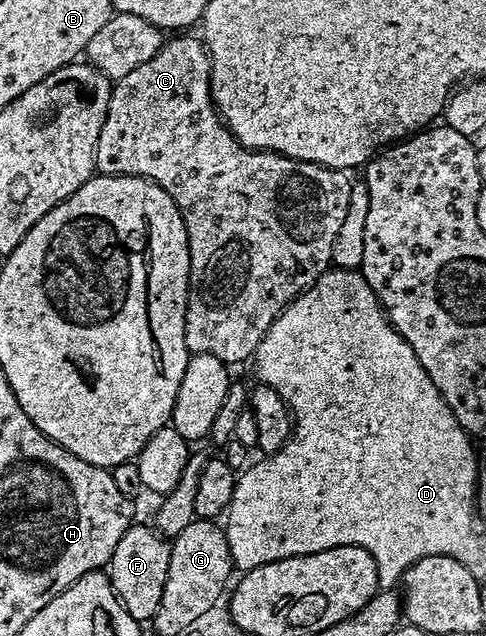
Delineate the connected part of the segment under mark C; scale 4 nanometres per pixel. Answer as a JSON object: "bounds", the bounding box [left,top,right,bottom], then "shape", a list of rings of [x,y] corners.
{"bounds":[95,33,352,365],"shape":[[[183,33],[160,46],[153,57],[149,57],[133,73],[121,77],[111,88],[111,100],[105,117],[105,125],[101,125],[101,137],[97,141],[95,169],[100,175],[132,175],[153,181],[177,205],[183,218],[187,244],[189,245],[189,277],[187,278],[187,312],[185,313],[185,345],[191,355],[209,353],[209,357],[217,357],[228,365],[239,363],[242,359],[250,360],[255,354],[261,337],[273,325],[273,321],[293,302],[300,293],[315,284],[316,279],[332,266],[331,254],[333,241],[337,241],[337,232],[345,222],[345,212],[349,209],[349,193],[352,176],[347,171],[338,171],[335,167],[322,167],[316,163],[306,163],[278,155],[275,151],[253,151],[241,145],[234,133],[227,128],[219,115],[215,102],[211,99],[211,58],[202,38],[190,39],[190,34]]]}

